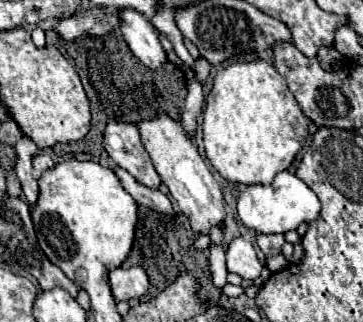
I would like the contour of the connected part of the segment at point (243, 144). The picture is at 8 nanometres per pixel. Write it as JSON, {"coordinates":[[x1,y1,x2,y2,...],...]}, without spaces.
{"coordinates":[[261,58,241,60,217,72,203,116,203,146,209,162,225,180,239,184,271,184,279,172,293,164,297,152,303,148,309,136,309,118,301,112,301,106,285,84,285,78,273,64]]}

